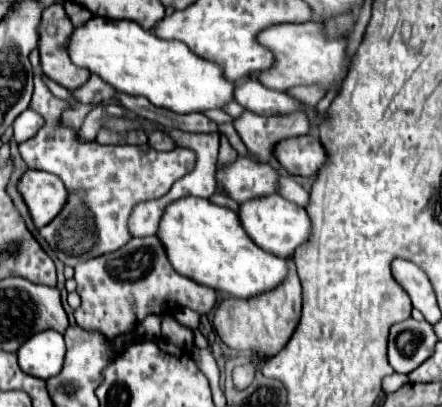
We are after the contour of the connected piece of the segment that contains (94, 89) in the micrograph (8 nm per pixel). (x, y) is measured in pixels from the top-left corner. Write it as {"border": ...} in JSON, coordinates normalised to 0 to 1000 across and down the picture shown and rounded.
{"border":[[[208,182],[204,197],[199,197],[186,216],[167,221],[163,231],[167,231],[167,241],[172,241],[176,251],[213,256],[213,260],[217,260],[217,256],[226,256],[226,251],[253,246],[253,241],[262,236],[262,221],[258,221],[249,206],[240,206],[231,192],[222,192],[217,182]]]}

